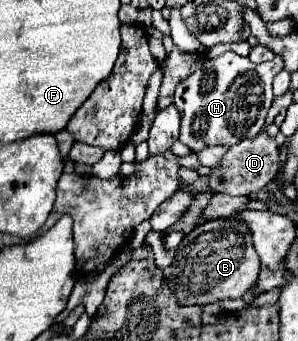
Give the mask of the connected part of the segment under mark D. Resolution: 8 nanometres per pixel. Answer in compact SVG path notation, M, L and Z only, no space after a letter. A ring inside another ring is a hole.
M259 133L253 139L241 141L237 147L231 147L221 159L219 167L211 169L209 173L209 189L215 193L229 193L229 195L251 195L263 189L279 169L279 145L275 139L269 139L267 133Z

